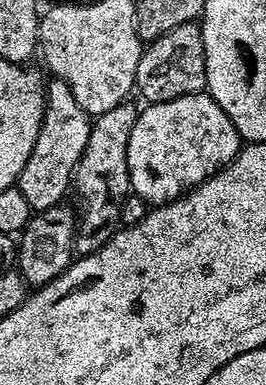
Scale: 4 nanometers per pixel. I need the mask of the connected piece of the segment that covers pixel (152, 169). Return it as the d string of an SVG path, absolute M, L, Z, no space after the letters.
M208 92L154 101L144 107L146 109L138 112L135 127L131 127L131 139L127 143L127 171L130 190L143 198L146 206L168 205L178 197L184 197L189 190L202 185L208 177L213 177L230 165L243 147L243 139L239 131L235 131L235 123L227 119L227 111L223 111L223 107L219 107L219 103L215 103Z

